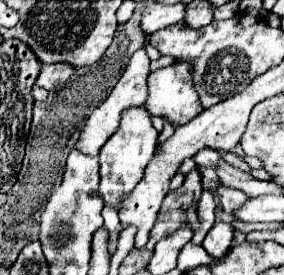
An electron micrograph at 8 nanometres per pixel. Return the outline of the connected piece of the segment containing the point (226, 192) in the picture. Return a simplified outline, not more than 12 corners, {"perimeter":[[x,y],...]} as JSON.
{"perimeter":[[220,187],[220,201],[226,213],[234,213],[248,197],[230,187]]}

